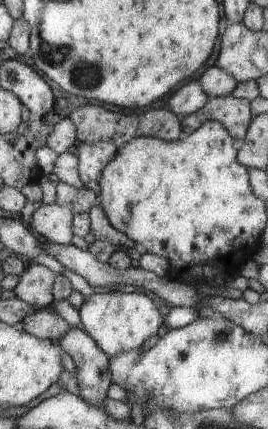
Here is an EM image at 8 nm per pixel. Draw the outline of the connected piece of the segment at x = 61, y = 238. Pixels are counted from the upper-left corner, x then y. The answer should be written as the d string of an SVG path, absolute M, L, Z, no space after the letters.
M59 203L41 204L32 215L29 226L38 235L46 237L55 244L72 244L72 220L75 216L72 206L61 206Z

